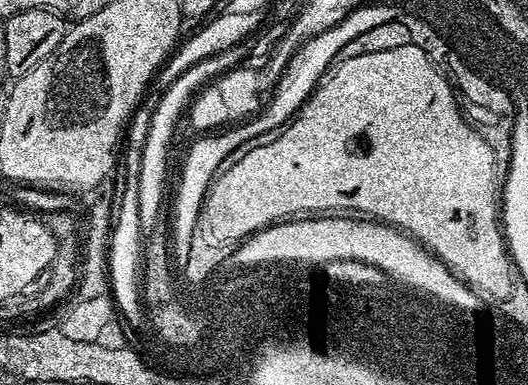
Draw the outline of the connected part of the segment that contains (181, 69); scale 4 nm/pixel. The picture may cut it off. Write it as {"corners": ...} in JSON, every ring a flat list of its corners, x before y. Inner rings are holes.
{"corners":[[198,30,195,33,189,35,189,39,183,40,180,46,177,46,173,50,170,58,165,62,164,66,160,68,154,82,149,86,141,104,132,112,131,120,126,128,126,146,122,151,122,167,124,163,124,192,120,195,120,208,115,208,114,222,111,224,111,236,110,242,106,250,106,262,107,262,107,276,110,280,110,290,112,297,117,308,121,307,123,303,126,303,126,299,132,297,132,273,126,273,124,275,124,269,122,269,122,259,126,257,126,263,128,263,128,269,126,271,132,271,132,263,134,261,141,260,142,252,142,236,139,229,139,217,138,217,138,183,139,183,139,170,143,167,144,146,147,143,147,134,150,131,150,123,152,117,152,111,159,105,160,97,167,87,174,82,178,76,186,73,191,66,195,65,192,59,197,59,198,62,204,59,204,51,211,51,212,47,200,47,200,39,204,39,204,35,201,35],[122,249,128,249,128,255,122,255]]}

